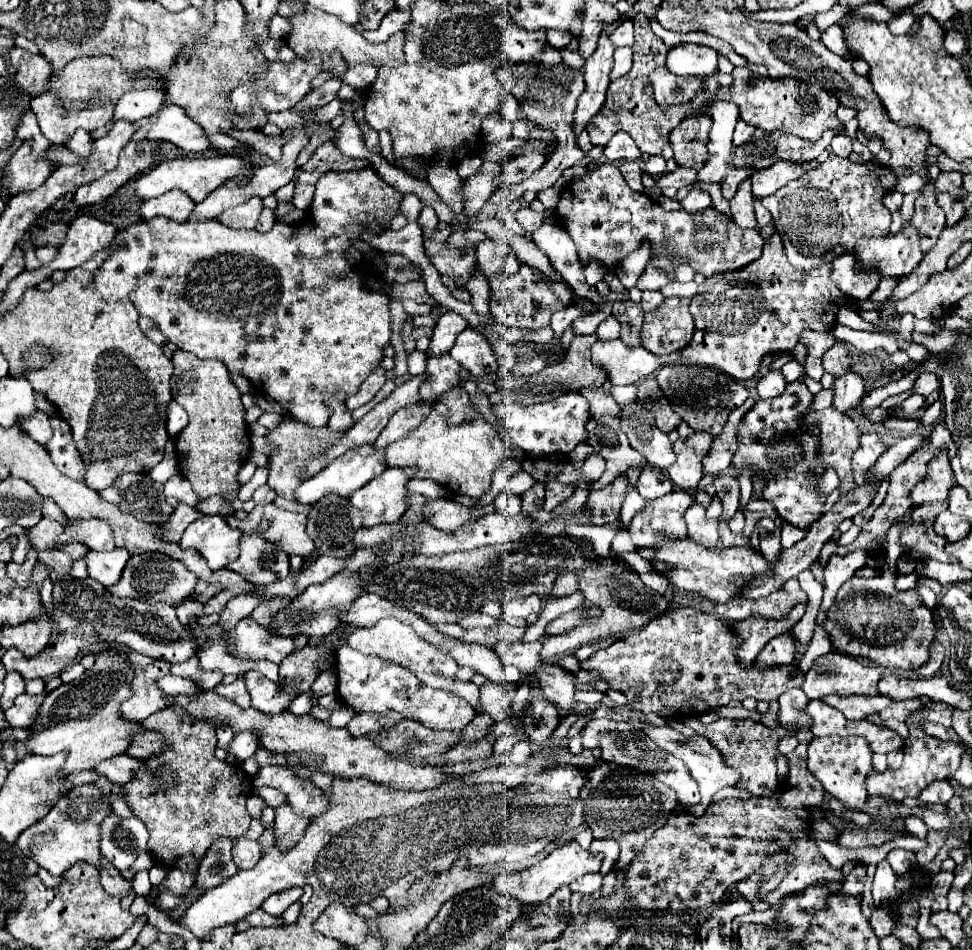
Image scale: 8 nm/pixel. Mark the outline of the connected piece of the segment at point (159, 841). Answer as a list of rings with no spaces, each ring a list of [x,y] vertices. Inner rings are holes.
[[[165,707],[159,713],[147,717],[143,721],[143,727],[161,733],[167,739],[167,749],[159,757],[145,761],[145,767],[137,771],[135,779],[123,785],[123,797],[151,833],[149,853],[153,855],[153,859],[165,867],[197,871],[203,855],[215,839],[239,837],[247,833],[251,817],[245,809],[245,801],[253,793],[253,779],[247,773],[243,773],[243,767],[235,767],[215,759],[215,727],[207,725],[205,721],[191,721],[191,717],[183,717],[183,713],[175,713],[175,709]]]

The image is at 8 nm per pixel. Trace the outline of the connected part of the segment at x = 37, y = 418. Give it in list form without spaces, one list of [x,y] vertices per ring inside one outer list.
[[[37,411],[31,417],[27,417],[27,421],[19,421],[19,423],[23,425],[23,431],[41,445],[45,445],[53,435],[51,425],[49,425],[49,415],[43,411]]]

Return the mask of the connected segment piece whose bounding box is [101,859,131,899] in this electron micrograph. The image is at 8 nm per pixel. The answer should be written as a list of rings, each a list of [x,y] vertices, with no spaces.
[[[103,859],[101,885],[103,885],[103,889],[105,889],[109,895],[119,897],[119,899],[121,899],[121,897],[127,897],[129,891],[131,891],[131,883],[125,881],[125,879],[121,877],[121,873],[119,873],[107,859]]]

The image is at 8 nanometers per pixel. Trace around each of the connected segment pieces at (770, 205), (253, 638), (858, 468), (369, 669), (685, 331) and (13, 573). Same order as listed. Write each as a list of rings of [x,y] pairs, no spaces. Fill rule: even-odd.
[[[829,153],[825,163],[775,191],[771,197],[761,197],[759,203],[773,215],[789,261],[799,269],[811,269],[811,261],[819,261],[833,251],[835,257],[839,253],[853,253],[859,237],[885,237],[889,233],[891,213],[883,205],[883,197],[893,193],[895,185],[897,177],[887,167],[877,167],[871,161],[853,163]]]
[[[191,617],[189,619],[189,629],[191,629],[191,633],[197,641],[205,641],[201,649],[209,649],[215,643],[223,643],[229,655],[243,657],[243,659],[267,659],[267,661],[273,661],[273,663],[281,663],[297,647],[297,643],[289,637],[279,637],[279,635],[267,633],[267,629],[257,625],[251,617],[245,617],[243,621],[239,621],[239,625],[235,625],[235,629],[227,629],[227,631],[219,629],[219,623],[215,623],[211,627],[205,627],[205,625],[199,625],[195,621],[195,617]],[[231,641],[235,641],[235,643],[231,643]]]
[[[875,431],[863,433],[859,439],[859,449],[853,453],[853,473],[855,473],[855,483],[863,485],[865,481],[865,471],[887,451],[887,443],[883,437]]]
[[[343,643],[335,653],[335,669],[339,677],[337,693],[343,699],[343,703],[353,707],[357,713],[387,713],[393,709],[399,711],[405,719],[415,719],[423,723],[427,729],[435,731],[463,731],[475,717],[473,707],[455,693],[427,687],[411,671],[401,669],[401,665],[383,661],[381,657],[363,655],[351,649],[347,643]]]
[[[667,297],[657,309],[645,311],[641,345],[655,355],[669,355],[685,349],[695,329],[689,303],[691,299],[685,297]]]
[[[29,551],[27,555],[27,561],[23,565],[17,565],[17,563],[7,563],[7,575],[19,585],[19,587],[27,587],[31,585],[31,569],[35,567],[37,563],[37,551]]]

